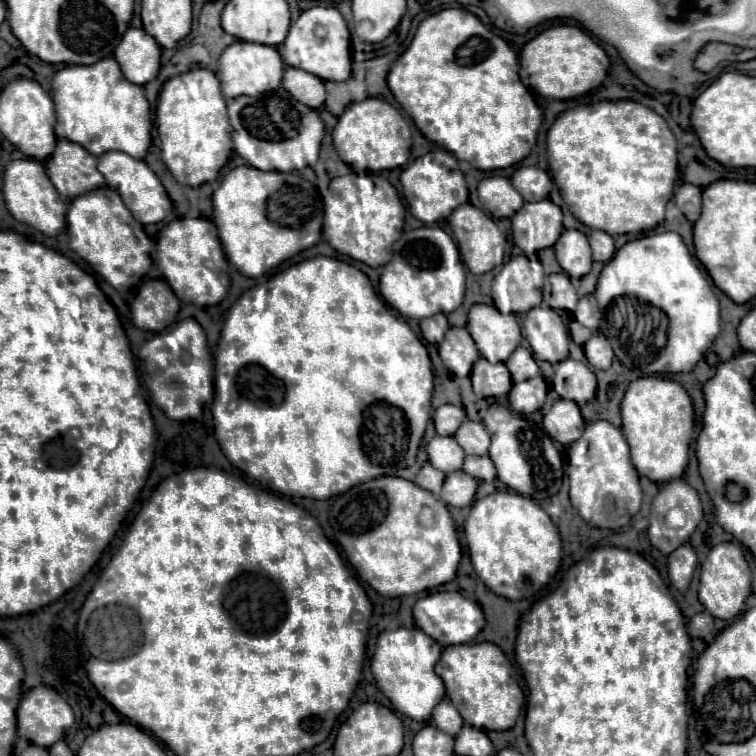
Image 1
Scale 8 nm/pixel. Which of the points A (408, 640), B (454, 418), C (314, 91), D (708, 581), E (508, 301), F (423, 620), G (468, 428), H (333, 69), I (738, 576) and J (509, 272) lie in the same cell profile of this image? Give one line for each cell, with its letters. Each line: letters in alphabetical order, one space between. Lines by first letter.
A
B
C
D I
E J
F
G
H

